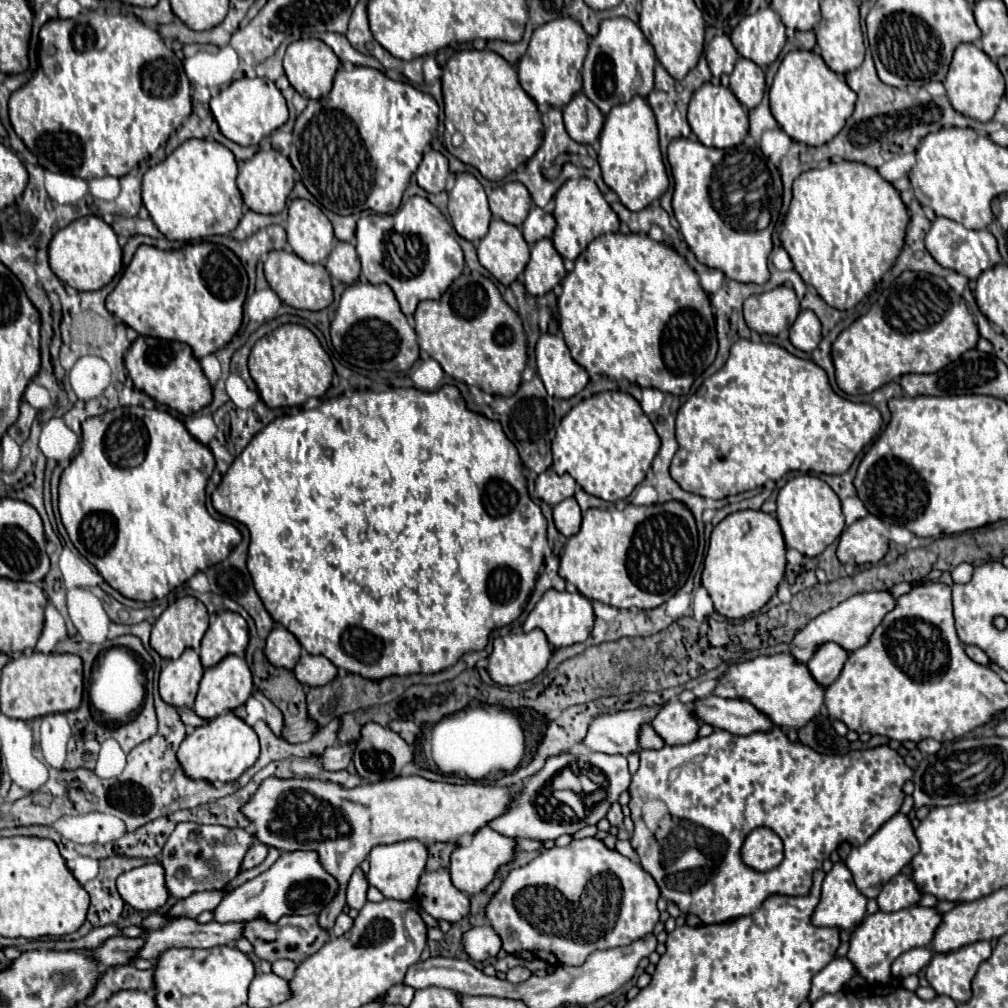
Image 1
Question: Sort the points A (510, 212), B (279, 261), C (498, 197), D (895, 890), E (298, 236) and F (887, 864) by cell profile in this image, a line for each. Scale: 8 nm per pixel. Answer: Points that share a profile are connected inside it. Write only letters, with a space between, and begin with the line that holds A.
A C
B
D
E
F

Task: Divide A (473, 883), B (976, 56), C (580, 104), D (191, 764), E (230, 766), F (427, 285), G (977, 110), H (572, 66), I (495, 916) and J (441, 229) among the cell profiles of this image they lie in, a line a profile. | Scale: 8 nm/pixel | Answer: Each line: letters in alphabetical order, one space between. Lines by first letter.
A
B G
C
D E
F J
H
I

